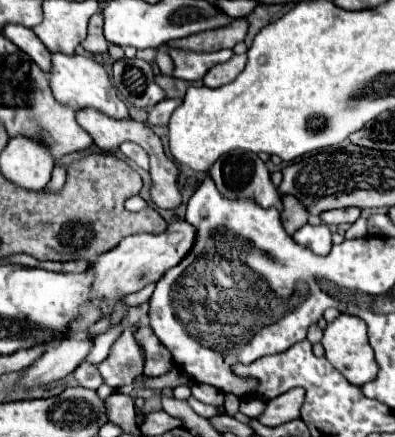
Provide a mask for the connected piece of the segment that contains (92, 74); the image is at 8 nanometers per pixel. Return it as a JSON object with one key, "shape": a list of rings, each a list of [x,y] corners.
{"shape":[[[63,52],[51,54],[51,62],[53,62],[53,66],[49,72],[49,86],[53,90],[53,96],[59,102],[69,104],[75,110],[91,106],[91,108],[101,110],[107,116],[113,116],[113,118],[127,118],[129,116],[125,102],[119,98],[115,86],[111,84],[109,76],[107,76],[107,70],[99,62],[95,62],[93,58],[87,58],[87,56],[79,56],[79,54],[65,56]]]}

